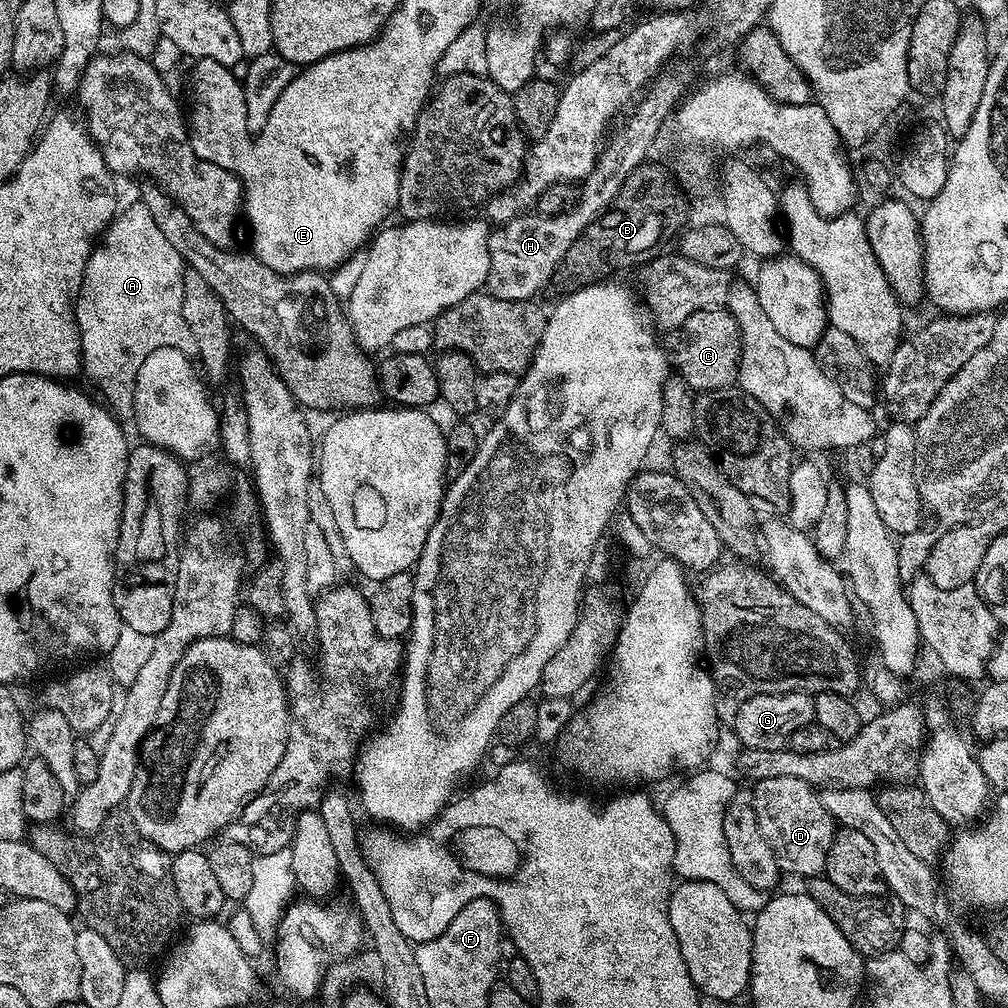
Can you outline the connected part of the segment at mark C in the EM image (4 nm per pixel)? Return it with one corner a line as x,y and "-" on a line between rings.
724,308
714,310
698,310
698,314
690,314
684,327
679,329
680,336
680,368
678,375
691,386
693,393
713,392
733,387
740,374
740,331
734,322
732,313

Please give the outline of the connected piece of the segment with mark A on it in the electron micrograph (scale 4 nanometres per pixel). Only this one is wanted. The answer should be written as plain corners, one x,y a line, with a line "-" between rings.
133,202
128,209
121,211
108,225
102,239
93,247
86,262
80,292
75,298
76,325
80,327
80,351
82,368
92,375
94,383
100,387
99,395
106,401
113,416
121,422
131,421
134,417
132,399
132,377
140,362
138,348
138,330
142,330
144,318
150,320
150,312
156,308
172,308
180,300
180,276
186,271
184,259
170,246
170,238
162,235
154,222
150,210
139,202

